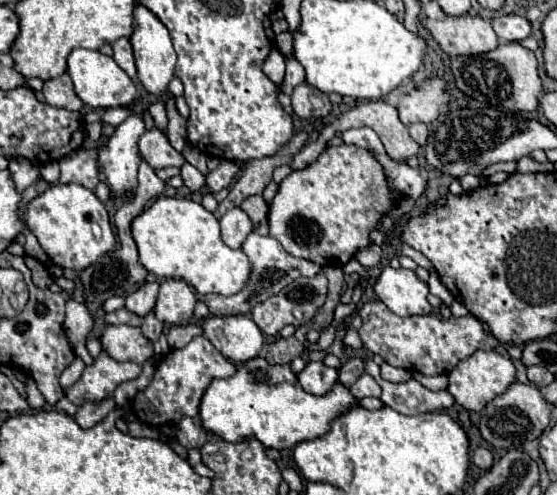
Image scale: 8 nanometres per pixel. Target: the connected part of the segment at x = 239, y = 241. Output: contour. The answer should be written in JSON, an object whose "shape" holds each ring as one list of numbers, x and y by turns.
{"shape":[[233,207,221,217,221,239,231,249,239,249,245,241,245,237,253,231,251,219,239,209]]}

